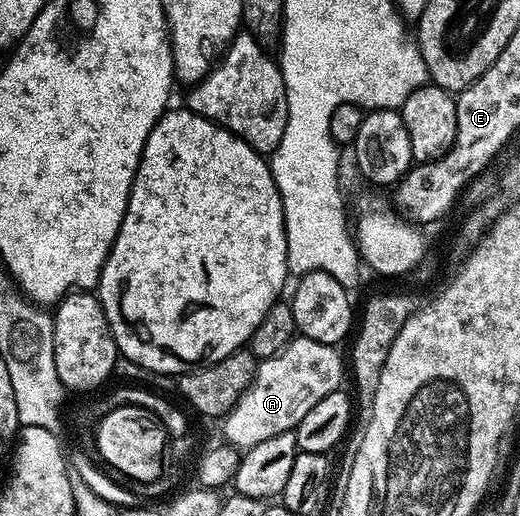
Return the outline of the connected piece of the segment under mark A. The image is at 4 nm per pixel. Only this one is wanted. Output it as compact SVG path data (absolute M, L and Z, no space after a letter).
M297 335L284 349L277 351L277 355L262 358L256 364L251 385L222 418L222 440L246 451L261 443L261 439L292 432L315 404L321 403L325 395L337 391L344 384L345 357L339 351L334 345Z

